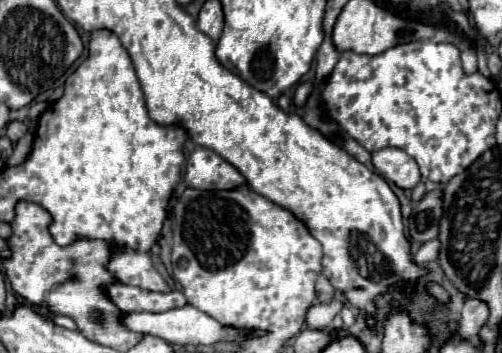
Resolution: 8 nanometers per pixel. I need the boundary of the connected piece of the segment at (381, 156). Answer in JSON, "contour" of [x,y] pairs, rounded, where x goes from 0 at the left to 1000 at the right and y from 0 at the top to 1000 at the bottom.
{"contour":[[[757,422],[741,439],[749,484],[797,535],[825,535],[837,513],[837,479],[829,456],[801,433],[801,422]]]}

